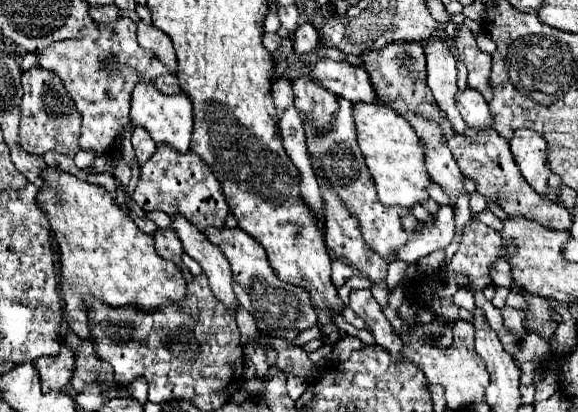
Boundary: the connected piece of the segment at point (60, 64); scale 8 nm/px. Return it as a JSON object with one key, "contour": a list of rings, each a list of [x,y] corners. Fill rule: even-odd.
{"contour":[[[117,17],[117,21],[113,23],[107,23],[107,25],[101,25],[97,23],[99,27],[99,37],[97,39],[67,39],[67,41],[55,41],[51,43],[49,47],[45,47],[45,51],[41,51],[37,57],[39,57],[39,65],[49,69],[49,71],[55,71],[63,83],[65,83],[65,89],[67,93],[71,95],[71,99],[75,101],[77,105],[77,111],[81,113],[83,117],[83,129],[81,129],[81,149],[85,151],[95,151],[97,157],[107,153],[111,147],[117,145],[117,135],[121,131],[121,127],[125,127],[129,123],[129,101],[131,101],[131,91],[137,83],[141,81],[153,81],[161,93],[165,95],[173,95],[179,89],[179,79],[175,73],[171,73],[159,59],[155,53],[151,51],[145,51],[139,43],[137,43],[137,37],[135,37],[135,29],[137,25],[127,19],[127,17]]]}

